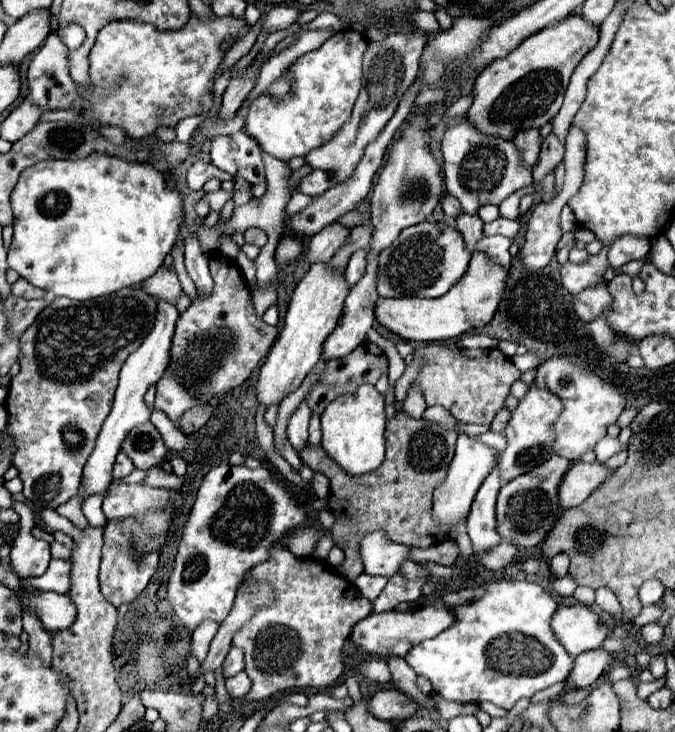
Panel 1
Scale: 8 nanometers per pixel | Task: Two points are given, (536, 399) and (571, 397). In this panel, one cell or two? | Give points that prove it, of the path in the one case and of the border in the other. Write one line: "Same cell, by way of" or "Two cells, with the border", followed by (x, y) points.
Two cells, with the border (534, 383), (538, 389), (546, 390), (558, 396), (564, 406), (563, 412), (561, 412), (559, 419), (554, 425), (556, 434), (554, 455)

